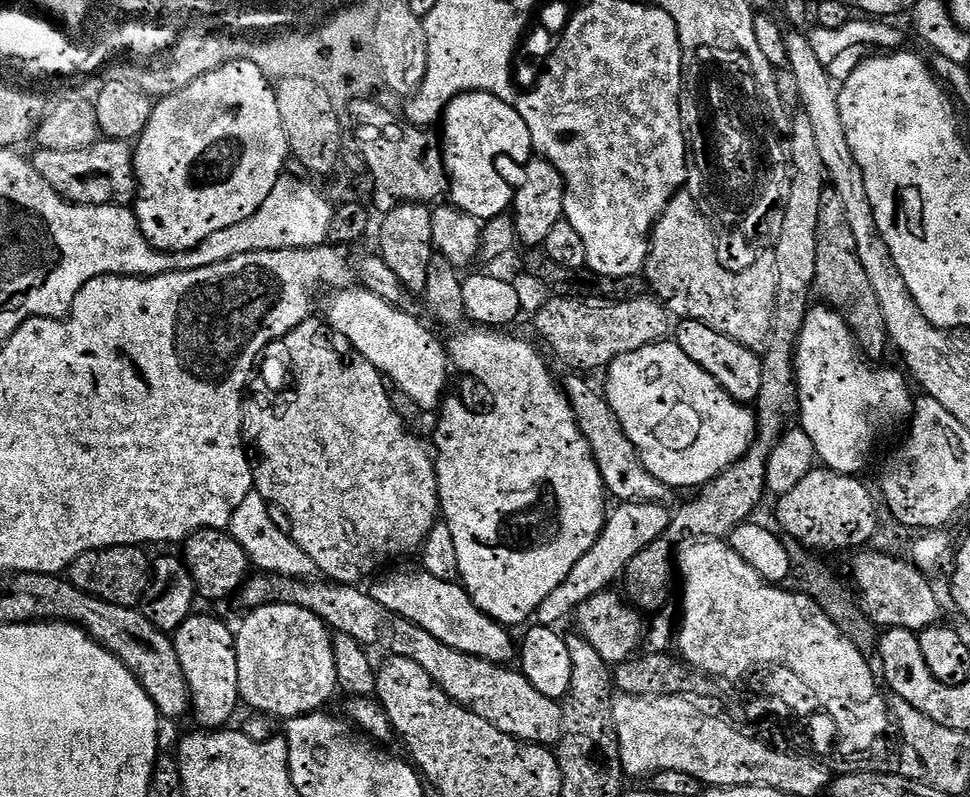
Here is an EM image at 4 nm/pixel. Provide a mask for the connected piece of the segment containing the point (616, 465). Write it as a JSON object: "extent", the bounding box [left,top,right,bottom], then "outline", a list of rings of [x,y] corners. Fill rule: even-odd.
{"extent":[562,374,673,504],"outline":[[[568,374],[562,380],[562,387],[574,412],[574,418],[586,438],[590,442],[590,450],[594,454],[594,462],[598,462],[598,470],[602,474],[602,482],[607,495],[613,501],[629,504],[630,502],[652,502],[662,504],[671,501],[673,489],[668,488],[642,462],[638,450],[626,438],[614,410],[608,405],[608,398],[599,387],[591,384],[591,379],[580,374]]]}

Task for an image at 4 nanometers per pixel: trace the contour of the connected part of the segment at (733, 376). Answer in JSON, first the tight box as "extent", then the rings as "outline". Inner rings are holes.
{"extent":[674,320,764,406],"outline":[[[680,320],[674,328],[674,343],[690,358],[690,362],[698,362],[730,398],[745,406],[755,405],[758,394],[762,390],[762,366],[764,365],[761,353],[755,348],[747,348],[734,338],[726,338],[726,334],[718,334],[718,330],[710,330],[697,320]]]}

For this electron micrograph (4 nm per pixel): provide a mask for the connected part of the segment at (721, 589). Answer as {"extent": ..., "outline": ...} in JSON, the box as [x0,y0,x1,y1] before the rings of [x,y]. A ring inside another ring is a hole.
{"extent":[674,540,878,701],"outline":[[[693,540],[691,544],[683,545],[678,552],[678,576],[684,579],[684,617],[679,617],[674,644],[677,649],[680,647],[679,659],[688,667],[723,681],[728,676],[744,672],[744,668],[752,668],[752,664],[760,664],[760,660],[780,660],[783,664],[792,664],[792,668],[804,676],[805,682],[869,701],[875,697],[878,676],[868,665],[871,664],[869,657],[862,655],[858,646],[854,646],[854,642],[850,642],[850,638],[846,638],[842,630],[830,622],[822,606],[806,594],[763,580],[732,549],[731,543],[724,540]]]}

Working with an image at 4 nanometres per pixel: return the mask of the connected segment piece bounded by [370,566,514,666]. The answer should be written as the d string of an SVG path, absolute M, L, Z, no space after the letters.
M419 566L387 572L371 581L373 584L370 594L374 602L386 606L386 610L394 610L394 614L398 614L403 620L414 622L414 626L434 634L438 642L446 642L446 646L454 650L501 666L507 665L511 656L513 659L514 644L512 648L512 636L508 633L511 631L505 625L490 619L482 610L478 610L478 606L474 606L474 602L468 597L463 584L434 578L434 574Z

